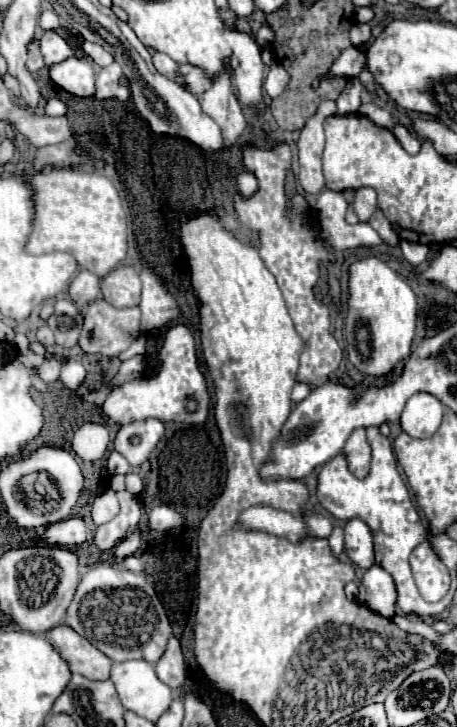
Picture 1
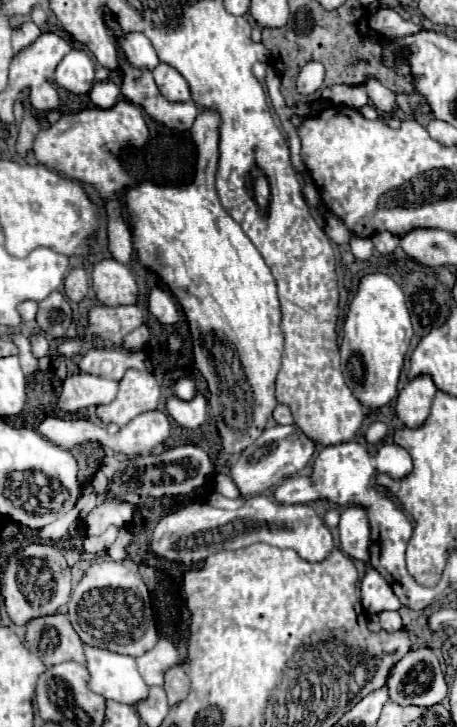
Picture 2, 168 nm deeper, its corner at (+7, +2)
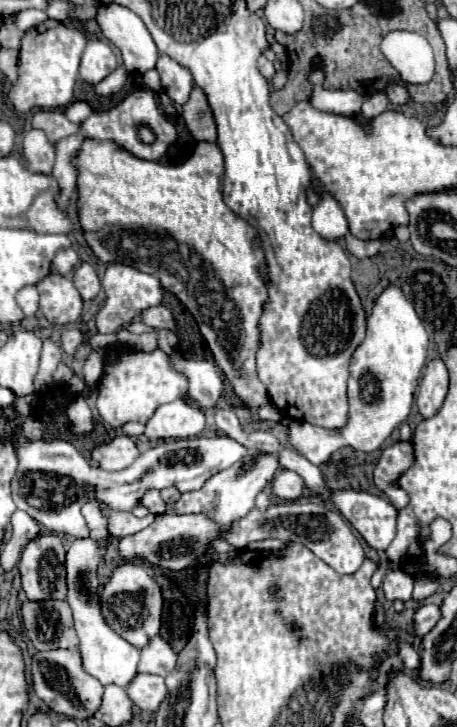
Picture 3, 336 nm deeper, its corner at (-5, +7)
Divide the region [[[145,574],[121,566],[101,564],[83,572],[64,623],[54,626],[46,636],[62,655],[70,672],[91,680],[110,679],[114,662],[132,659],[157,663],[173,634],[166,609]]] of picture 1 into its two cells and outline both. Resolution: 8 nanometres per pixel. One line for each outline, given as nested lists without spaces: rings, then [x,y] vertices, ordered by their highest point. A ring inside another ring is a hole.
[[[101,564],[83,572],[64,623],[87,638],[97,650],[114,662],[132,659],[157,663],[173,634],[166,609],[145,574],[131,572],[121,566]]]
[[[68,624],[54,626],[46,634],[54,650],[62,655],[70,672],[82,674],[91,680],[110,679],[111,658],[97,650],[87,638],[83,638]]]

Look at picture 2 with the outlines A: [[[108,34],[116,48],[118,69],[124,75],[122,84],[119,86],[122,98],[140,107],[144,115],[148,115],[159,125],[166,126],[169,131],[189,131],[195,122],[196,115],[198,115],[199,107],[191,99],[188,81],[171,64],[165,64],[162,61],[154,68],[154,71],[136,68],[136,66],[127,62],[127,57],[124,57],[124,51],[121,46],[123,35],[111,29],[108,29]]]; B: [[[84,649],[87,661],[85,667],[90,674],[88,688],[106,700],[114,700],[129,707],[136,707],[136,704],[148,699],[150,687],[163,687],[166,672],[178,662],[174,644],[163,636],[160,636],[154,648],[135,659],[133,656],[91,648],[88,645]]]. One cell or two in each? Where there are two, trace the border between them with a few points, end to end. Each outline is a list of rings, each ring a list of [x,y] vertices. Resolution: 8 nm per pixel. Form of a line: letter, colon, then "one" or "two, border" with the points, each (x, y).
A: two, border (152, 71), (155, 84), (169, 99), (175, 101), (191, 99)
B: two, border (135, 659), (139, 674), (149, 687)

